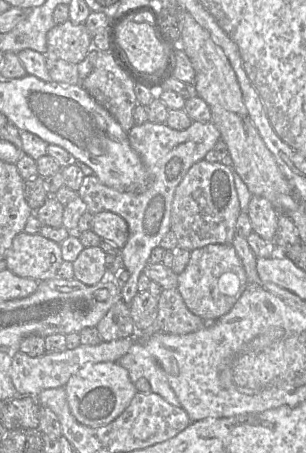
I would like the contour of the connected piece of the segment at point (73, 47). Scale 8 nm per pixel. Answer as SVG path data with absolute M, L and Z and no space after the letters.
M70 20L55 25L47 33L47 52L59 59L78 64L93 47L93 38L85 24L74 24Z

